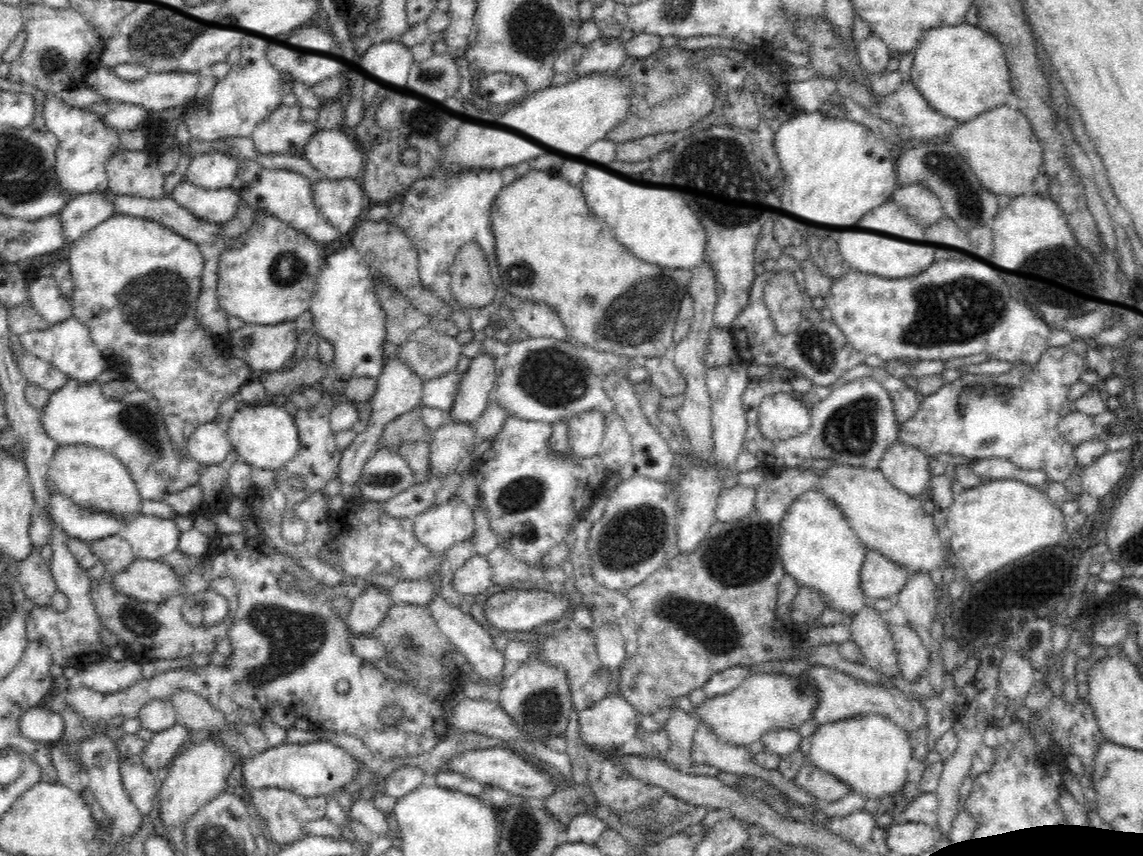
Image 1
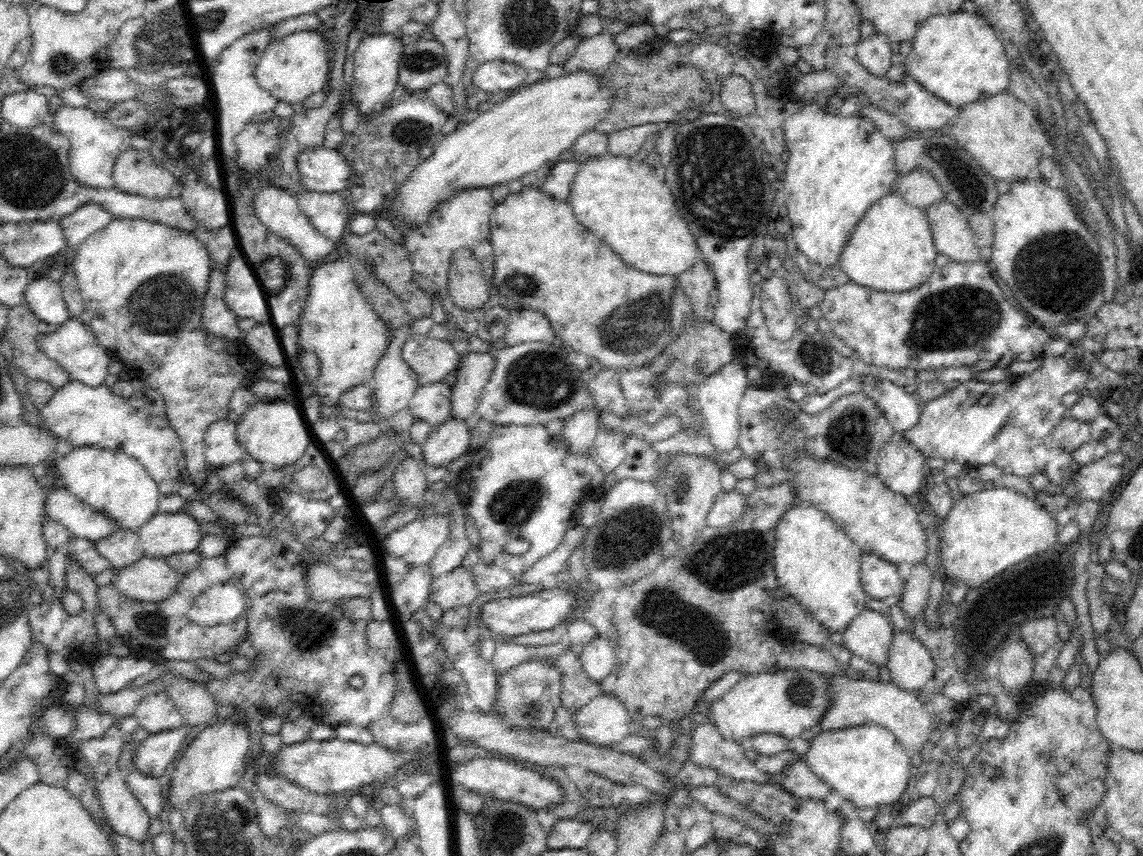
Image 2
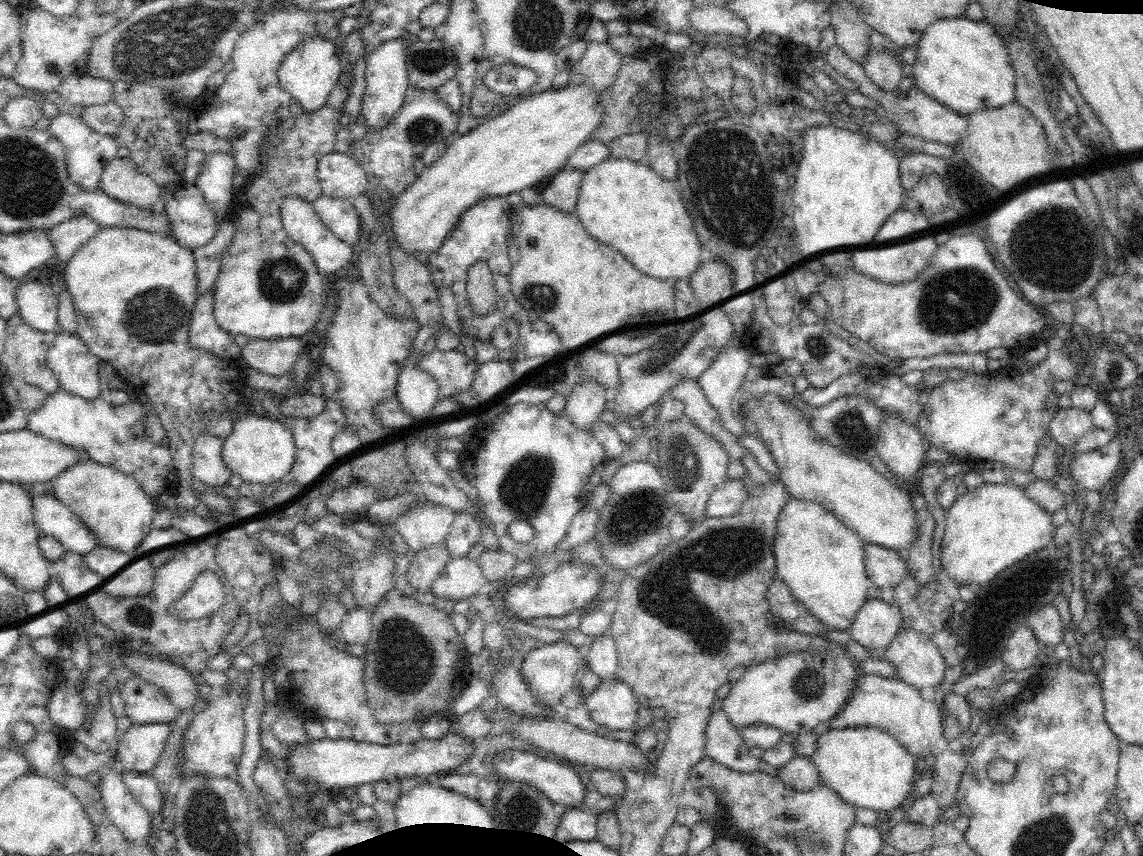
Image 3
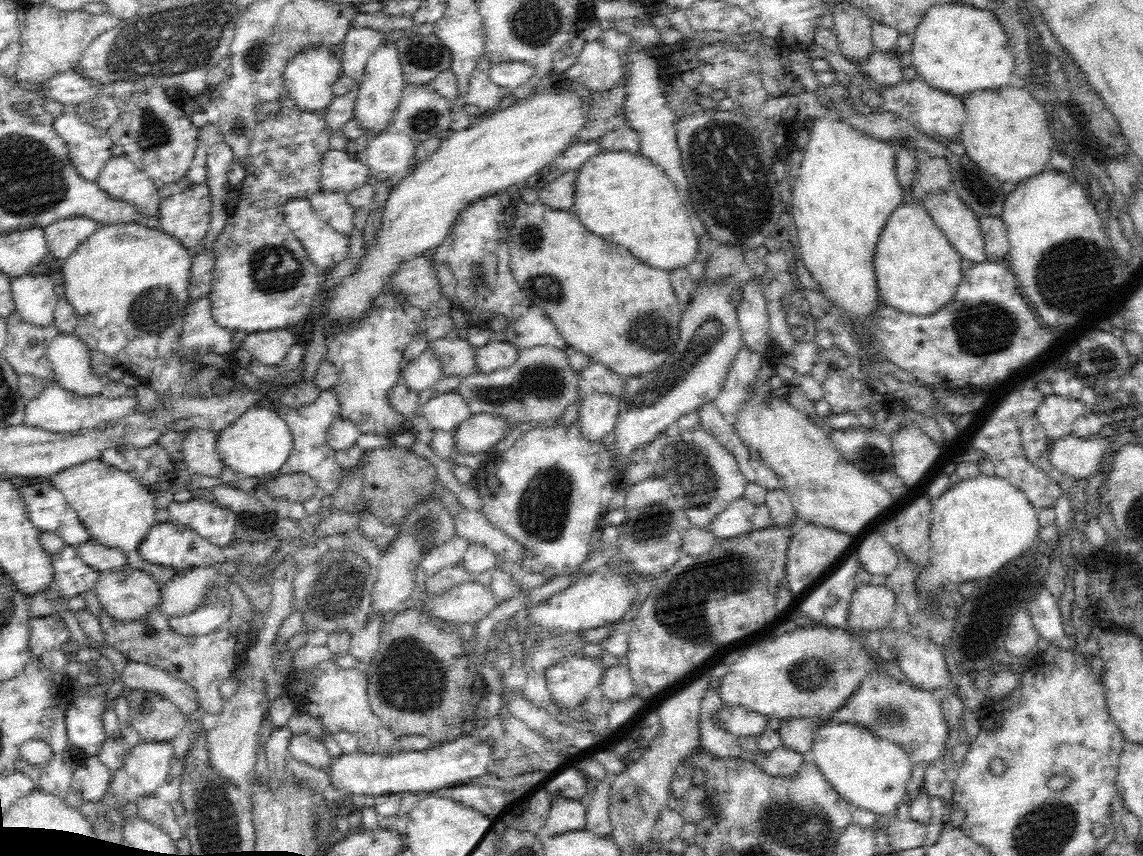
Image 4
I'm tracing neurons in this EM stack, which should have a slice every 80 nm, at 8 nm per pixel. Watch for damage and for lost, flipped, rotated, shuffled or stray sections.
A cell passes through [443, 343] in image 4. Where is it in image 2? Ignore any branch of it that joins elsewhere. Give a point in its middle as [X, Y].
[432, 359]

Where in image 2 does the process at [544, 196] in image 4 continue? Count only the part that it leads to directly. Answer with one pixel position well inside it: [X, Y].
[558, 185]

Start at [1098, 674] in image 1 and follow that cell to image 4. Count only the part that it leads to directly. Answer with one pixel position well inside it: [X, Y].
[1137, 701]

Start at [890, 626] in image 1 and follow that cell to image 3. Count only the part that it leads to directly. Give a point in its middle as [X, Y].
[917, 661]

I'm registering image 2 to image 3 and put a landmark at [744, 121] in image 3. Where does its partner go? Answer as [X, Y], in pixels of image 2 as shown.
[737, 113]

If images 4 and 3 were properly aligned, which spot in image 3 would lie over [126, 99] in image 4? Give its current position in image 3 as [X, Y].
[126, 101]

